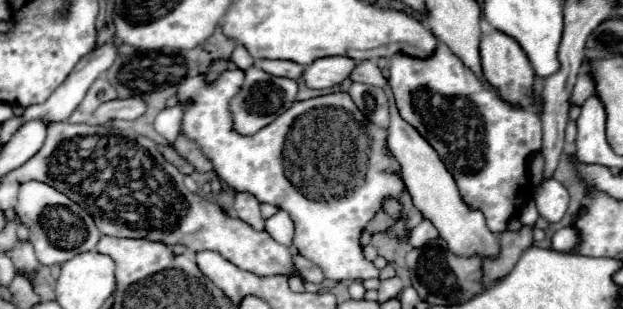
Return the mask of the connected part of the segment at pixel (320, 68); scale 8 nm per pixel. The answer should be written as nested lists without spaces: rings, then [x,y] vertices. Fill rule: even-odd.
[[[344,57],[316,59],[314,63],[310,63],[304,69],[302,81],[310,89],[326,89],[326,87],[342,83],[348,77],[348,71],[352,71],[354,65],[356,63],[352,59],[344,59]]]

